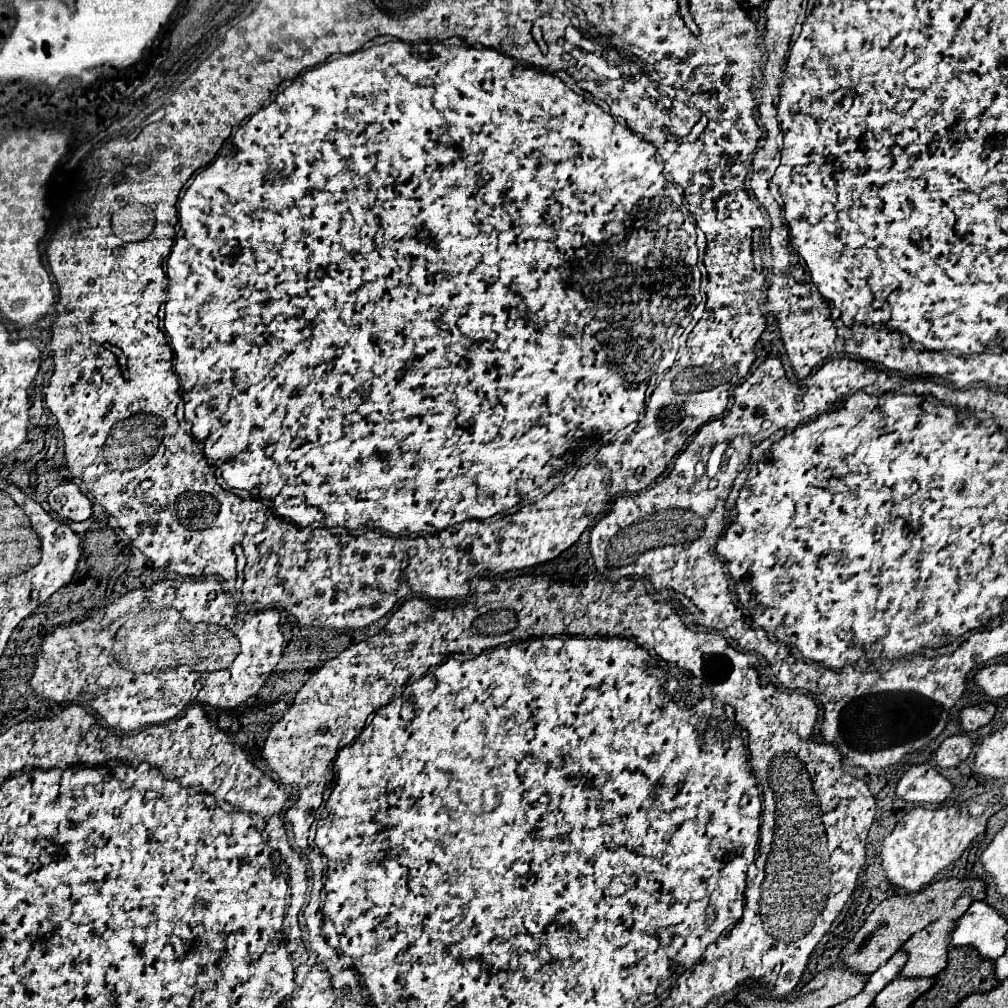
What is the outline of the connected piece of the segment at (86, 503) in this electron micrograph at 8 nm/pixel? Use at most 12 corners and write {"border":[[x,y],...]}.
{"border":[[73,483],[55,487],[49,505],[59,517],[85,521],[89,497]]}

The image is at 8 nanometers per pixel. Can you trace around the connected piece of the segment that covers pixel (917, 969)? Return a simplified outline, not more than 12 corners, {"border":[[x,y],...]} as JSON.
{"border":[[943,919],[905,945],[903,977],[935,977],[947,965],[955,921]]}

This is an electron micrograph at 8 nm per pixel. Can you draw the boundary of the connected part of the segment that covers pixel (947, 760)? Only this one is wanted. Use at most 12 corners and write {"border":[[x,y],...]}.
{"border":[[969,735],[947,737],[935,753],[939,767],[963,763],[971,749]]}

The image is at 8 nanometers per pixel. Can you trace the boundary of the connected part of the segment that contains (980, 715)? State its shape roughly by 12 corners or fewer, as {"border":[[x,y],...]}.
{"border":[[981,703],[961,711],[961,727],[977,731],[993,719],[997,707]]}

